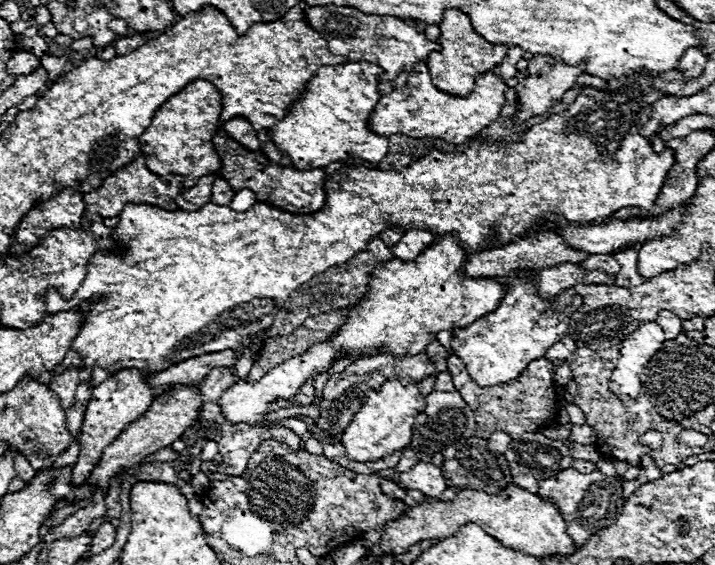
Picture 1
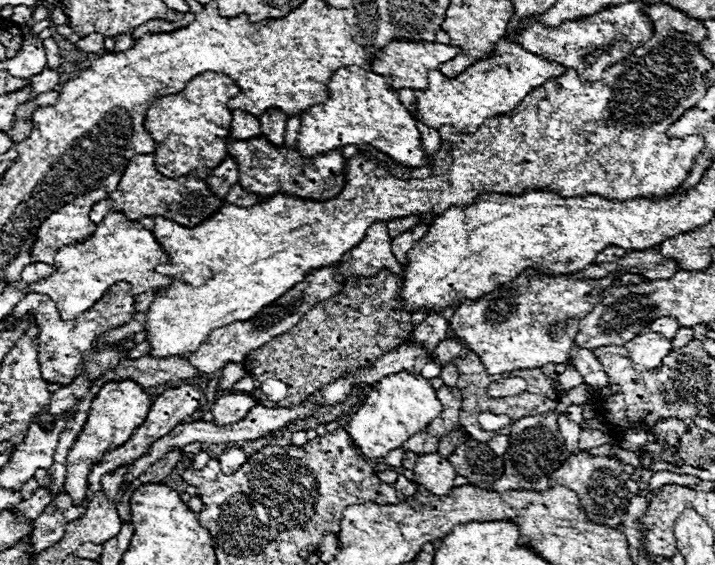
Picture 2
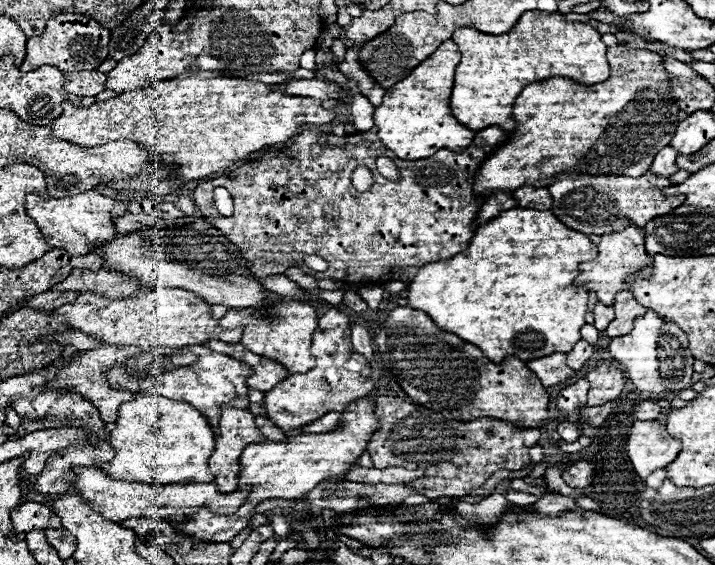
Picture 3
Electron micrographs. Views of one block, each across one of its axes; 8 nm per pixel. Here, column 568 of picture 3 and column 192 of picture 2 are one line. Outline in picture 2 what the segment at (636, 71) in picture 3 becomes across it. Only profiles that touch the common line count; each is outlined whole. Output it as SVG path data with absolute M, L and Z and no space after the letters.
M202 72L186 84L186 90L170 96L158 98L146 114L146 130L156 142L154 164L166 178L178 178L194 172L200 180L208 178L214 166L218 166L226 156L226 138L230 136L232 112L228 110L228 100L240 92L238 84L226 74Z

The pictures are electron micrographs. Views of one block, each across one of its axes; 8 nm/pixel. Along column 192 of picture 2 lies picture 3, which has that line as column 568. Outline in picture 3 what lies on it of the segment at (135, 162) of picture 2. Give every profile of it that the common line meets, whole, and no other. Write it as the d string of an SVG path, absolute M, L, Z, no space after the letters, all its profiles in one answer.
M646 172L640 178L630 176L556 176L556 180L548 186L554 204L552 212L572 230L584 232L584 234L612 234L616 230L622 230L624 226L644 226L644 222L650 222L652 218L660 214L668 214L668 210L674 210L684 202L682 196L664 196L662 190L674 186L670 178L656 176L652 172Z

